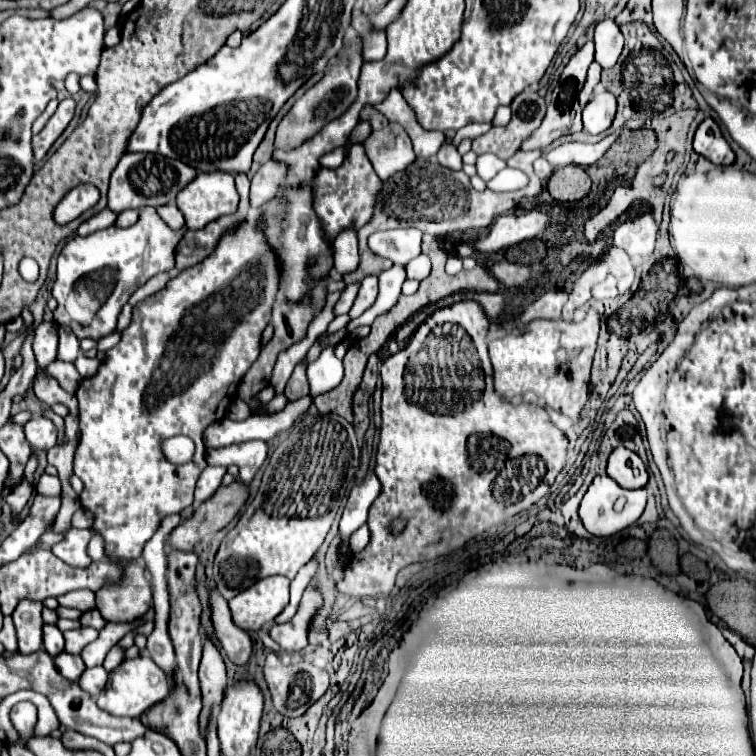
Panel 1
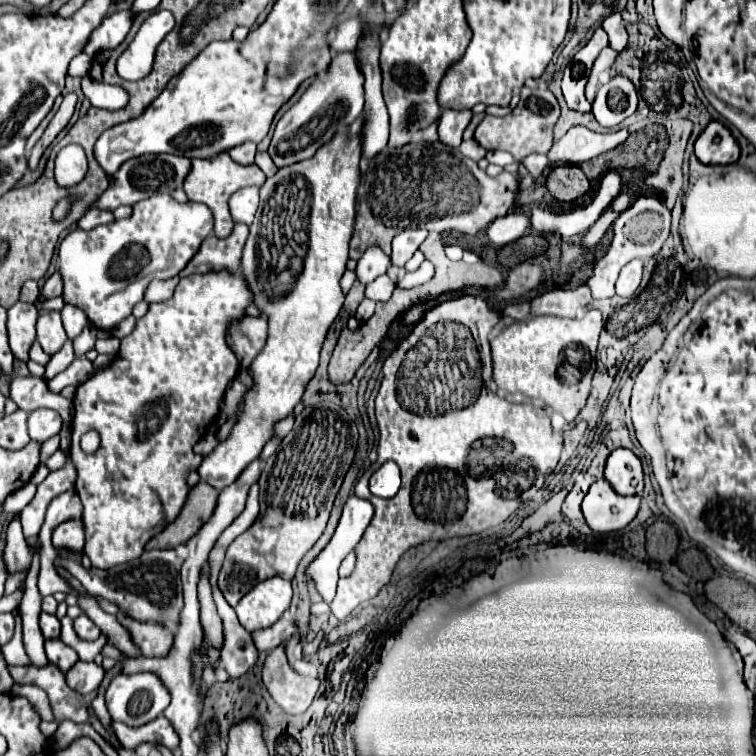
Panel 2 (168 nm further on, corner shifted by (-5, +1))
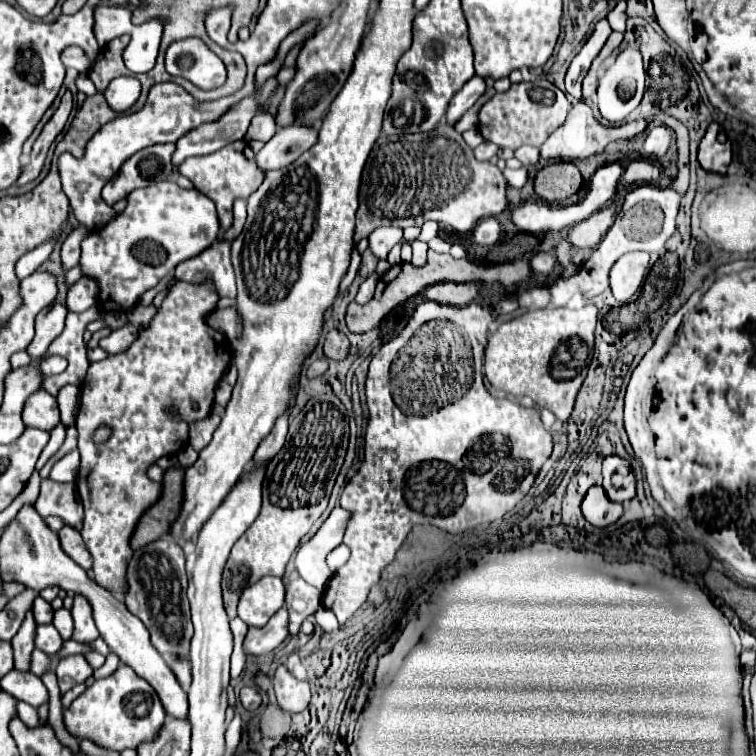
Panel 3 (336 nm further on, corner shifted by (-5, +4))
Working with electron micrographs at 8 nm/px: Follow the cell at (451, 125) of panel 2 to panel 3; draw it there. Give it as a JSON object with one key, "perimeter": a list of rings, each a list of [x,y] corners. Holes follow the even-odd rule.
{"perimeter":[[[472,76],[472,78],[464,84],[464,88],[452,98],[452,102],[450,102],[450,106],[448,106],[448,112],[446,112],[448,124],[454,126],[454,124],[460,120],[460,116],[484,94],[484,90],[486,90],[486,82],[484,82],[482,78],[478,78],[478,76]]]}

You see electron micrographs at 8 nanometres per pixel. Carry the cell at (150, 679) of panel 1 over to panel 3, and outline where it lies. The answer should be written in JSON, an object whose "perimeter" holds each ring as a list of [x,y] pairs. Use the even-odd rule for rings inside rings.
{"perimeter":[[[118,666],[114,674],[98,678],[88,686],[68,708],[62,708],[66,730],[80,740],[92,740],[104,750],[122,752],[126,748],[140,746],[158,736],[158,730],[164,726],[166,712],[160,704],[154,688],[138,678],[130,666]]]}

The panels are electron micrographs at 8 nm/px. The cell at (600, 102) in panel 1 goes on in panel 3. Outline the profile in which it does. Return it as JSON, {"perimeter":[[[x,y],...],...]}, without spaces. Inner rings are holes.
{"perimeter":[[[624,48],[598,86],[600,114],[610,122],[624,120],[642,100],[646,70],[638,48]]]}

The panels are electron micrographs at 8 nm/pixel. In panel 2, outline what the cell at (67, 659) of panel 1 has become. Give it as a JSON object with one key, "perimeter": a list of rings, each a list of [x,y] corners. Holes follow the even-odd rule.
{"perimeter":[[[60,639],[46,641],[46,655],[48,655],[48,661],[58,665],[60,671],[64,671],[64,673],[66,673],[66,669],[72,669],[78,663],[76,651],[72,647],[68,647],[66,643],[62,643]]]}

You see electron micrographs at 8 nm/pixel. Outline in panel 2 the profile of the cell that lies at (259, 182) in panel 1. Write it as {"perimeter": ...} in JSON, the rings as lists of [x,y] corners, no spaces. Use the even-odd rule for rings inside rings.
{"perimeter":[[[246,187],[230,197],[230,213],[234,221],[246,225],[252,223],[258,209],[258,189],[260,187]]]}

